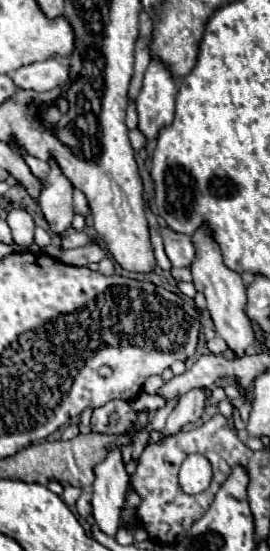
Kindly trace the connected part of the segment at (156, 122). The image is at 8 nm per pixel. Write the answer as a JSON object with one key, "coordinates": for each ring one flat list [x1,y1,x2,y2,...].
{"coordinates":[[150,61,142,91,136,99,138,129,148,141,154,141,158,137,158,129,168,127,174,121,176,85,176,79,170,75,164,63]]}

